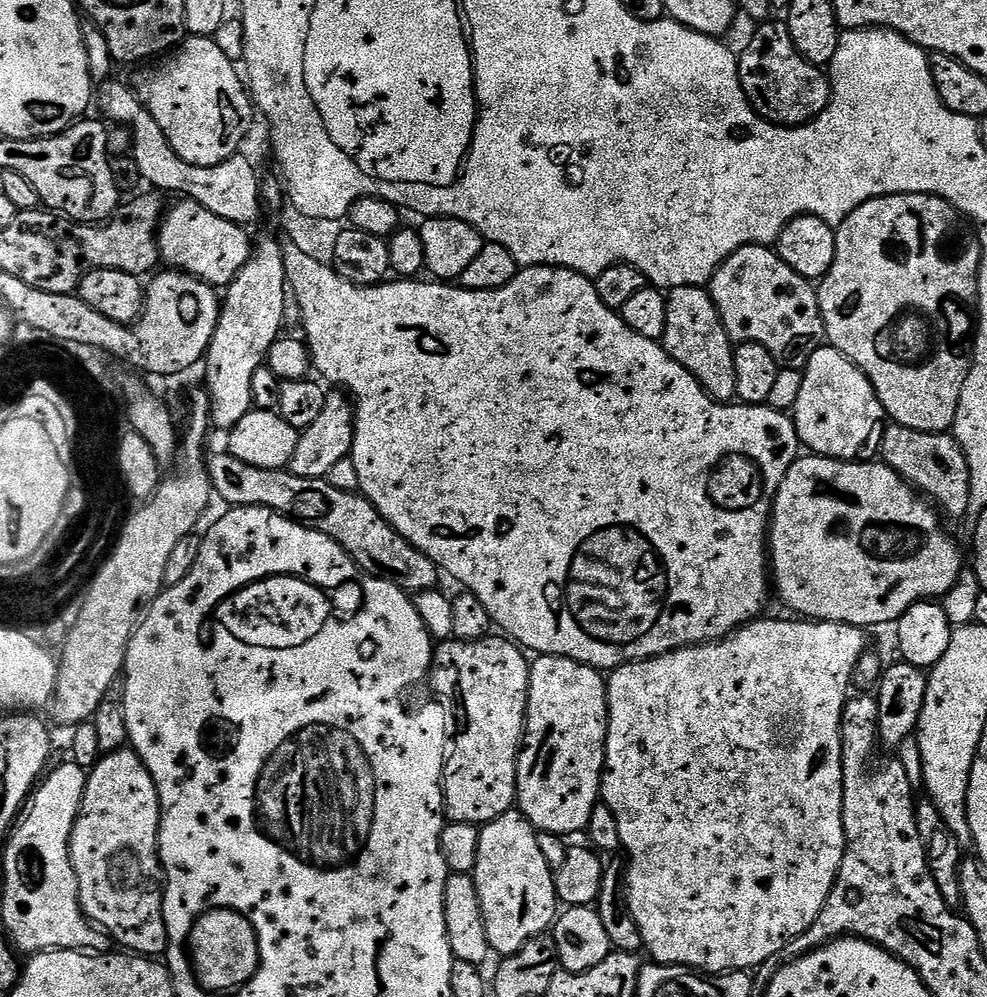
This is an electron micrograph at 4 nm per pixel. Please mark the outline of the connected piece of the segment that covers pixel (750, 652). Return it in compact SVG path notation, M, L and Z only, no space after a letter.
M757 618L757 619L754 619L754 620L752 620L752 621L751 621L751 622L750 622L750 623L749 623L749 624L743 624L743 626L741 626L741 627L740 627L740 628L738 628L738 629L736 629L736 631L734 631L734 632L732 632L732 633L730 633L730 634L729 634L729 635L728 635L728 636L725 636L725 637L724 637L724 639L723 639L723 640L713 640L713 641L711 641L711 642L709 642L709 643L707 643L707 644L693 644L693 645L692 645L692 647L691 647L691 648L679 648L679 649L678 649L678 650L674 650L674 651L673 651L673 652L667 652L667 653L666 653L666 654L662 654L662 655L661 655L661 656L651 656L651 657L650 657L650 659L649 659L649 660L635 660L635 661L634 661L634 662L630 662L630 663L629 663L629 664L624 664L624 665L623 665L623 666L621 666L621 668L614 668L614 669L611 669L611 672L610 672L610 675L609 675L609 676L608 676L608 677L607 677L607 680L606 680L606 683L607 683L607 685L608 685L608 737L607 737L607 738L606 738L606 746L605 746L605 747L604 747L604 774L603 774L603 776L601 776L601 777L600 777L600 800L601 800L601 801L602 801L602 803L604 803L604 804L605 804L605 805L606 805L606 806L610 806L610 810L611 810L611 811L612 811L612 813L613 813L613 814L614 814L614 818L615 818L615 819L616 819L616 821L617 821L617 822L618 822L618 834L619 834L619 835L620 835L620 843L621 843L621 845L622 845L622 848L623 848L623 851L624 851L624 852L625 852L625 853L626 853L626 852L627 852L627 851L628 851L628 860L629 860L629 861L628 861L628 860L627 860L627 864L626 864L626 883L627 883L627 885L628 885L628 901L629 901L629 902L630 902L630 910L631 910L631 911L632 911L632 913L633 913L633 914L634 914L634 922L638 922L638 930L642 930L642 942L643 942L643 943L644 943L644 948L645 948L645 949L646 949L646 952L649 952L649 954L650 954L650 955L652 955L652 956L649 956L649 957L651 957L651 959L652 959L652 960L653 960L653 961L655 961L655 963L657 963L657 964L679 964L679 965L680 965L680 967L682 967L682 968L690 968L690 969L693 969L693 970L695 970L695 971L696 971L696 972L697 972L697 973L700 973L700 974L723 974L723 973L725 973L725 972L735 972L735 971L737 971L737 970L755 970L755 969L757 969L757 968L759 968L759 967L760 967L760 964L761 964L761 963L762 963L762 962L766 962L766 958L770 958L770 957L771 957L771 956L773 956L773 955L774 955L774 954L778 954L778 953L779 953L779 952L781 952L781 950L783 950L783 949L784 949L784 948L785 948L785 946L786 946L786 945L788 945L788 944L789 944L789 943L790 943L790 941L792 941L792 940L793 940L793 939L794 939L794 938L798 938L798 937L799 937L799 936L800 936L800 935L801 935L801 934L802 934L802 933L803 933L803 932L805 932L805 931L806 931L806 930L810 930L810 926L811 926L811 925L812 925L812 923L813 923L813 922L814 922L814 918L818 918L818 914L819 914L819 913L820 913L820 911L821 911L821 910L822 910L822 906L826 906L826 898L827 898L827 897L828 897L828 895L829 895L829 894L830 894L830 890L831 890L831 889L832 889L832 887L833 887L833 886L834 886L834 882L835 882L835 881L836 881L836 875L837 875L837 874L838 874L838 870L839 870L839 869L840 869L840 867L841 867L841 866L842 866L842 858L843 858L843 857L844 857L844 851L845 851L845 850L846 850L846 846L847 846L847 845L848 845L848 843L847 843L847 842L846 842L846 834L845 834L845 833L844 833L844 771L843 771L843 770L842 770L842 738L841 738L841 737L840 737L840 719L841 719L841 718L842 718L842 714L843 714L843 713L844 713L844 704L845 704L845 702L846 702L846 701L847 701L847 700L848 700L848 697L849 697L849 695L850 695L850 689L848 689L848 687L850 687L850 686L851 686L851 684L854 684L854 677L855 677L855 674L856 674L856 664L857 664L857 662L859 662L859 660L860 660L860 659L861 659L861 657L862 657L862 655L863 655L863 654L864 654L864 653L865 653L865 652L866 652L866 649L867 649L867 648L868 648L868 647L869 647L869 646L867 646L867 644L868 644L868 636L869 636L869 633L868 633L868 632L867 632L867 631L865 631L865 629L862 629L862 628L855 628L855 626L854 626L854 625L853 625L853 624L839 624L839 623L838 623L838 622L830 622L830 621L829 621L829 620L809 620L809 619L807 619L807 618L792 618L792 619L796 619L796 620L764 620L764 619L765 619L765 618Z

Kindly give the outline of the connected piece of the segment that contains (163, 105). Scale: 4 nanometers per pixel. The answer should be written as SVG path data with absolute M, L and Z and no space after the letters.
M188 36L180 41L174 49L173 60L161 59L161 64L153 63L148 73L135 85L140 101L154 114L154 122L162 126L170 146L186 162L194 166L218 166L226 158L237 155L252 128L254 105L245 81L236 73L232 60L216 45L210 36Z

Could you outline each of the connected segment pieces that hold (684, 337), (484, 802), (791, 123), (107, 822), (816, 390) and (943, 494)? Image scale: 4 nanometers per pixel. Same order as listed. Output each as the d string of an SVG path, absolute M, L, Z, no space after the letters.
M674 288L667 293L666 334L663 346L714 400L732 402L736 400L736 371L734 370L734 341L728 336L716 304L712 301L711 291L703 288Z
M500 634L474 642L455 638L443 641L435 649L434 660L445 668L444 680L453 698L460 703L460 716L464 719L464 729L457 736L455 733L454 747L444 761L444 810L451 822L483 826L513 811L516 804L516 764L520 761L524 725L528 722L530 660L525 649Z
M761 23L744 53L739 53L742 90L763 120L786 128L809 124L826 110L828 99L832 97L832 85L817 65L798 54L787 23L772 23Z
M135 750L101 755L95 768L88 772L80 817L72 831L72 865L80 886L80 908L93 925L103 929L129 953L149 958L160 958L167 953L168 931L164 921L166 877L160 866L160 799L150 770L146 770Z
M831 346L814 350L802 371L802 391L798 393L798 402L790 412L801 445L809 453L829 456L831 460L859 457L868 439L877 435L880 419L883 421L886 416L870 378L866 378L863 370L850 362L846 354Z
M892 422L883 429L880 452L883 463L891 466L902 479L908 481L917 493L934 502L945 517L964 516L970 512L970 466L962 454L956 437L942 432L919 432Z

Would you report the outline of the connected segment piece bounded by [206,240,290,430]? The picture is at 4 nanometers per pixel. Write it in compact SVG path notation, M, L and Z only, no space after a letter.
M264 240L261 244L257 243L255 245L253 254L246 262L246 266L244 266L238 275L236 275L231 284L227 285L225 292L228 293L223 293L220 321L214 330L214 338L210 342L210 346L206 353L206 365L208 364L208 385L206 385L206 390L210 395L210 403L212 405L212 422L217 429L220 427L224 428L223 430L230 430L235 424L242 422L242 418L246 418L248 412L253 411L254 405L252 402L252 395L250 394L250 378L254 378L254 370L265 367L270 346L274 341L280 339L282 335L282 329L280 329L280 327L284 324L284 299L289 299L290 296L289 289L286 287L286 281L289 279L289 276L290 268L286 263L286 256L284 260L284 252L280 249L279 242L276 240Z

